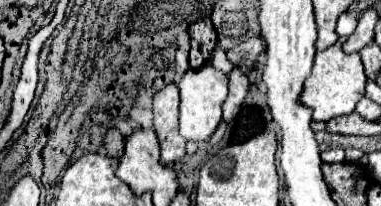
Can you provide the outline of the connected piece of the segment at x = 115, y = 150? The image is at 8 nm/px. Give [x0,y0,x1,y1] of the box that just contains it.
[106,128,124,158]

